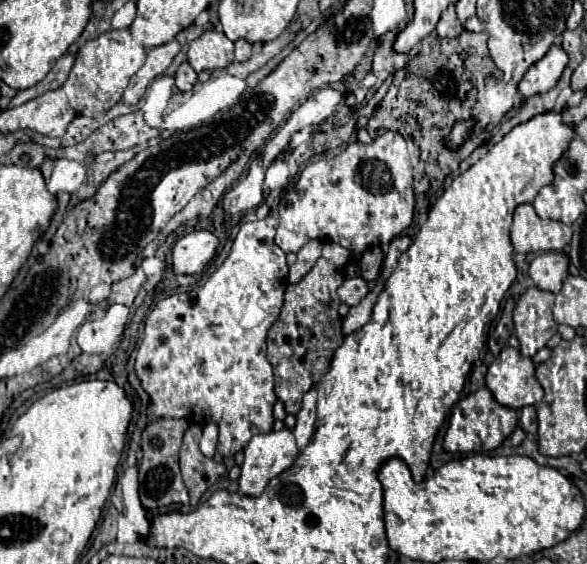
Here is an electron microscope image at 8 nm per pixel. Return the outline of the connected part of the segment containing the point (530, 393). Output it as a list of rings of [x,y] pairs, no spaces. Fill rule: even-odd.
[[[505,347],[489,365],[485,375],[487,389],[503,407],[521,411],[543,399],[543,387],[535,379],[535,363],[521,357],[517,349]]]

